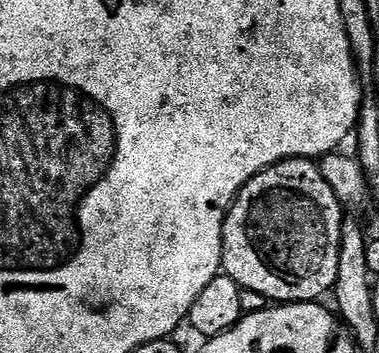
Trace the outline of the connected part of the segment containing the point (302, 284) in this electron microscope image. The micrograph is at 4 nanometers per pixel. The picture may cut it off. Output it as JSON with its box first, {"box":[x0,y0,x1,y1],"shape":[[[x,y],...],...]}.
{"box":[222,160,345,304],"shape":[[[283,160],[280,164],[269,166],[261,174],[257,174],[239,191],[233,206],[227,212],[227,217],[223,223],[223,263],[222,271],[229,278],[233,278],[240,289],[248,288],[257,290],[268,302],[278,302],[279,304],[305,304],[318,301],[319,296],[323,296],[332,291],[337,282],[337,258],[339,257],[339,247],[341,246],[341,230],[343,229],[343,218],[345,215],[344,205],[340,204],[337,194],[325,182],[321,174],[318,163],[315,160]]]}

